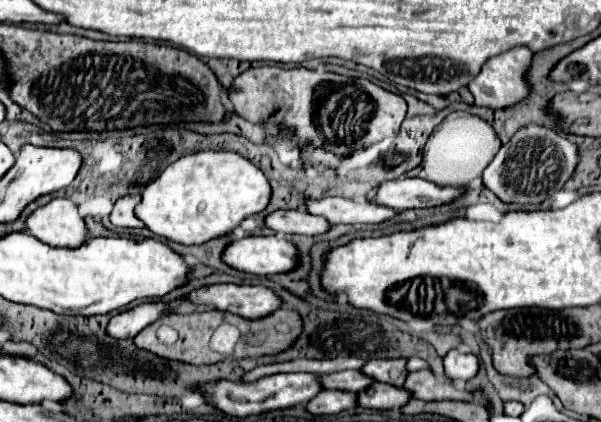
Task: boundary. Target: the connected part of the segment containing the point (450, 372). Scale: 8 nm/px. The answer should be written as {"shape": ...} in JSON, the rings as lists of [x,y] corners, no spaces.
{"shape":[[[452,349],[444,357],[444,373],[454,381],[462,379],[468,381],[478,371],[478,357],[464,351],[464,349]]]}

